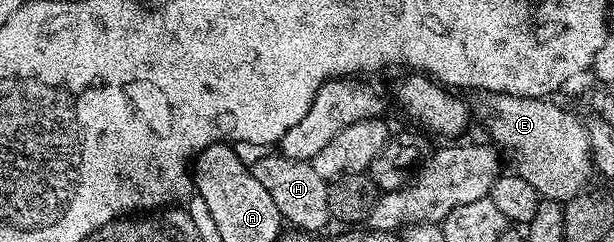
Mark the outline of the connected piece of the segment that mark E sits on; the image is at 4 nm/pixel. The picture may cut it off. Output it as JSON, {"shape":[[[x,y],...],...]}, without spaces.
{"shape":[[[490,94],[485,103],[485,111],[489,114],[489,135],[494,144],[504,154],[509,154],[509,159],[513,162],[512,170],[531,189],[537,191],[542,200],[564,204],[566,201],[577,197],[586,190],[589,178],[595,175],[593,161],[589,150],[588,133],[586,124],[569,111],[564,111],[559,104],[553,103],[552,98],[532,99],[531,97],[519,97],[518,95],[498,95]]]}

